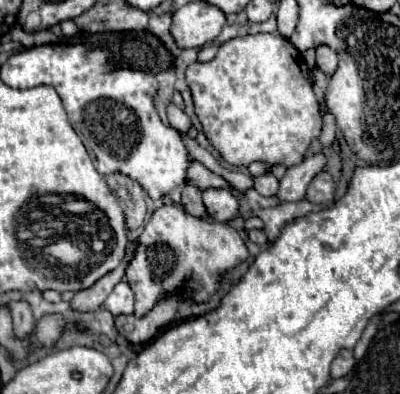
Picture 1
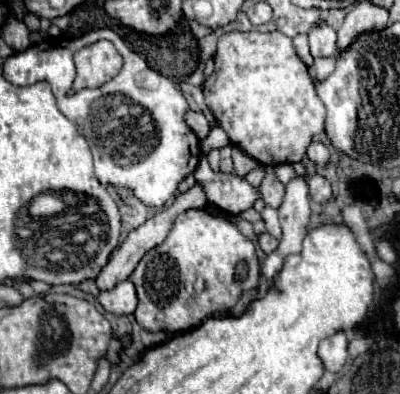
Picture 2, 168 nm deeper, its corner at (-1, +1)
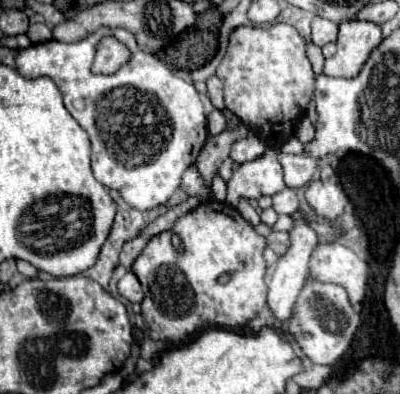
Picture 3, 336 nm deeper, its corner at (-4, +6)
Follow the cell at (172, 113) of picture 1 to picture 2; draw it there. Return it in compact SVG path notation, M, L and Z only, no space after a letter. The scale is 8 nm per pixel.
M189 112L185 120L187 120L189 128L191 128L201 140L207 136L207 132L209 132L209 120L207 120L201 112Z

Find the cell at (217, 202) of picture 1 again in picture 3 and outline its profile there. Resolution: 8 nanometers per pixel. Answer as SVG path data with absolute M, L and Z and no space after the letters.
M266 147L264 155L254 161L242 163L226 183L226 203L236 207L240 199L260 199L262 195L274 195L284 189L286 185L282 179L282 167L276 155L278 149Z

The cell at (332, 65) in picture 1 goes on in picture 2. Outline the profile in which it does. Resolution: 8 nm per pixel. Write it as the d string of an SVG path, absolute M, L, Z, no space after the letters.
M319 24L309 32L309 46L311 46L313 58L335 56L335 50L337 50L335 42L337 42L337 34L327 24Z

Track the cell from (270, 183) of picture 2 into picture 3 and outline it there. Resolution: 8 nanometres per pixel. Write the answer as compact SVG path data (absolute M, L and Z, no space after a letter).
M286 187L280 193L272 195L272 201L274 201L272 207L278 215L290 215L298 209L298 197L296 197L294 189L290 189L290 187Z

